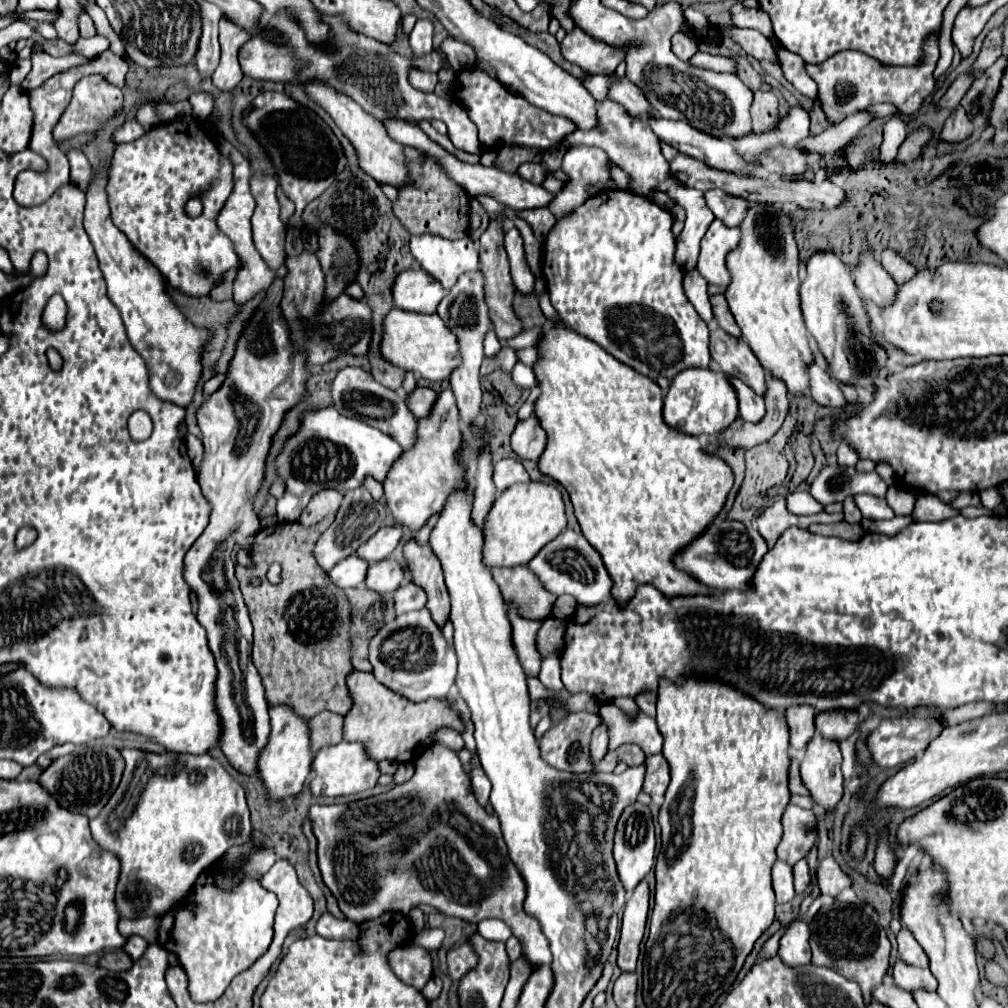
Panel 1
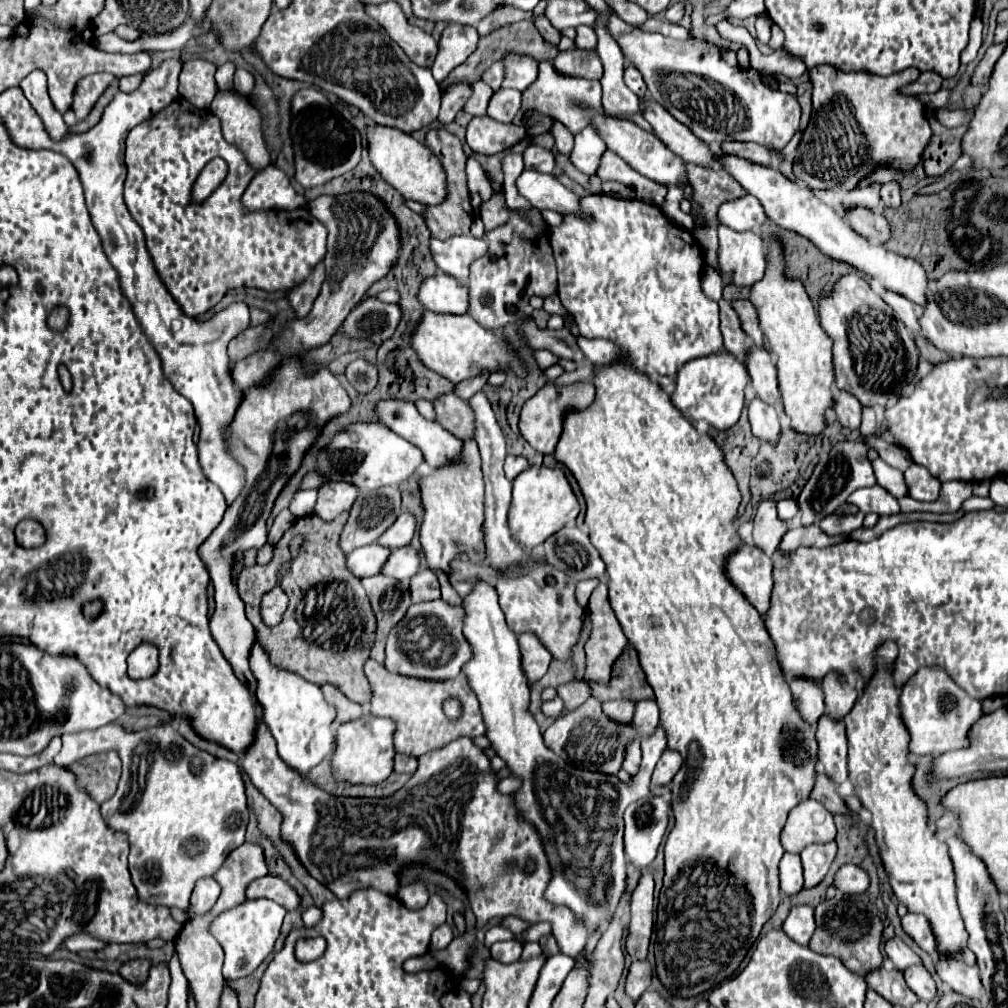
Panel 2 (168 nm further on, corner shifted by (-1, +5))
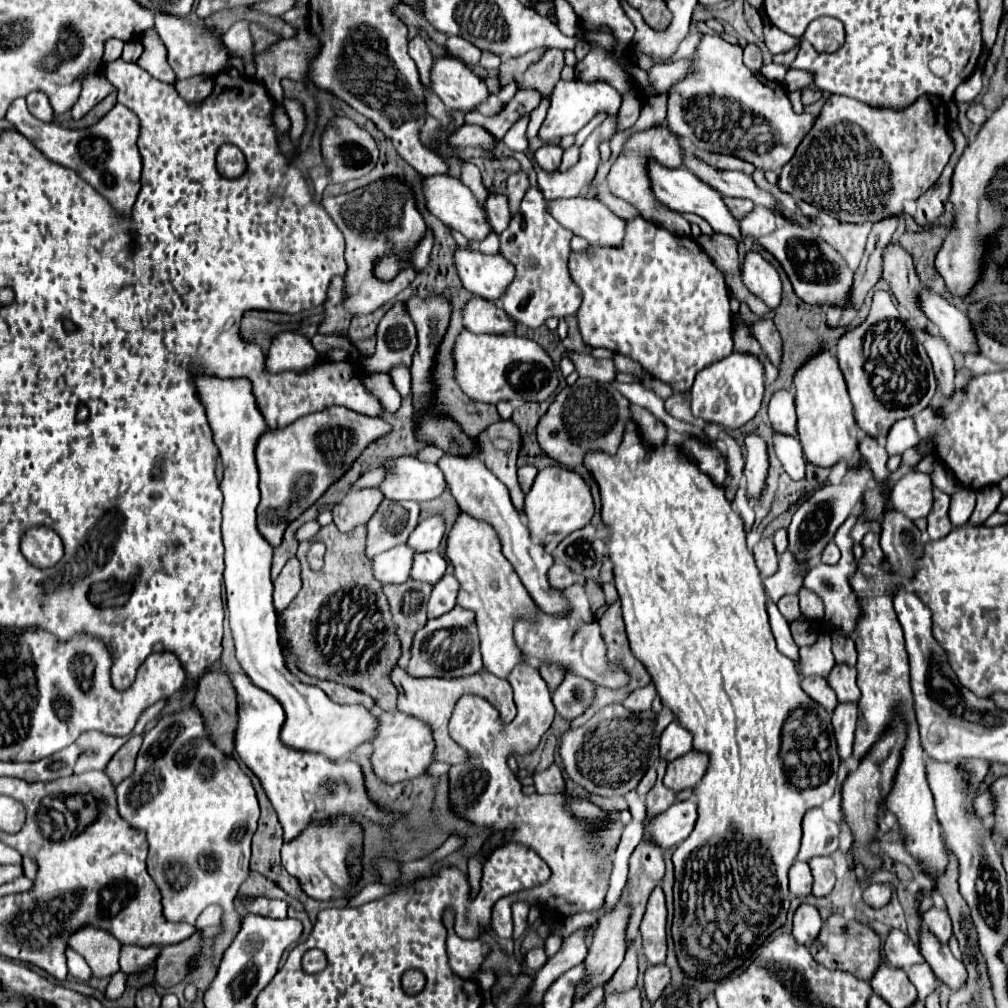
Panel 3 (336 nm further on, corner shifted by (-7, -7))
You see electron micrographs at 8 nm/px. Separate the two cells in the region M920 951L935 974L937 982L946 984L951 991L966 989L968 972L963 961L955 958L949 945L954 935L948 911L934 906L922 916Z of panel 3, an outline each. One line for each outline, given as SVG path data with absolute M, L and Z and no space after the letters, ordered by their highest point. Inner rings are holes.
M933 905L923 914L922 927L927 929L940 945L949 945L949 940L954 935L949 913L941 906Z
M927 929L919 937L920 951L935 974L937 982L946 984L951 991L966 989L968 972L963 961L955 958L948 945L940 945Z

